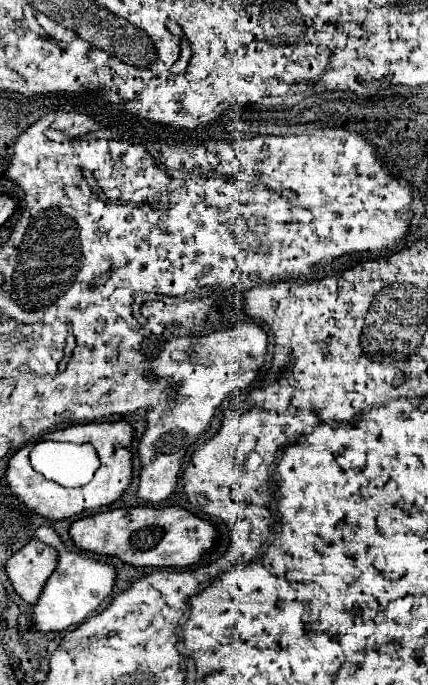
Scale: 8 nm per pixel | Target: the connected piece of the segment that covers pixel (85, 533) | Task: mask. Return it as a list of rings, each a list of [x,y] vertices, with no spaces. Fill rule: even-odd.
[[[129,507],[83,517],[71,525],[69,535],[81,551],[113,555],[133,567],[189,567],[213,547],[217,529],[183,507]]]

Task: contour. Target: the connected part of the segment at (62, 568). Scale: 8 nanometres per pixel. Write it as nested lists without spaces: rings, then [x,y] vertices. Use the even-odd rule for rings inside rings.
[[[43,525],[37,529],[37,539],[41,539],[45,545],[51,545],[59,559],[53,575],[47,579],[39,601],[33,607],[33,629],[41,633],[51,633],[51,631],[65,631],[71,625],[83,623],[101,603],[105,597],[109,597],[113,585],[115,585],[115,569],[113,565],[95,561],[91,557],[83,557],[83,553],[71,553],[57,531],[49,525]]]

